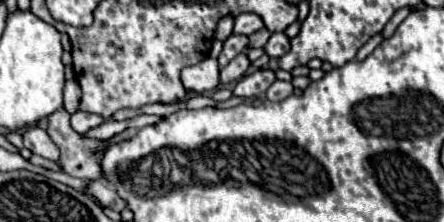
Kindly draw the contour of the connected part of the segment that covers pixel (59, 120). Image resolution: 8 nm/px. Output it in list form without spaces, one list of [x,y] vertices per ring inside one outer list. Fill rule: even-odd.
[[[59,110],[49,116],[49,128],[47,134],[51,140],[59,146],[61,158],[59,164],[63,170],[77,178],[89,178],[89,180],[103,180],[103,168],[99,166],[103,154],[109,150],[107,140],[95,140],[77,134],[71,130],[69,114],[65,110]]]

